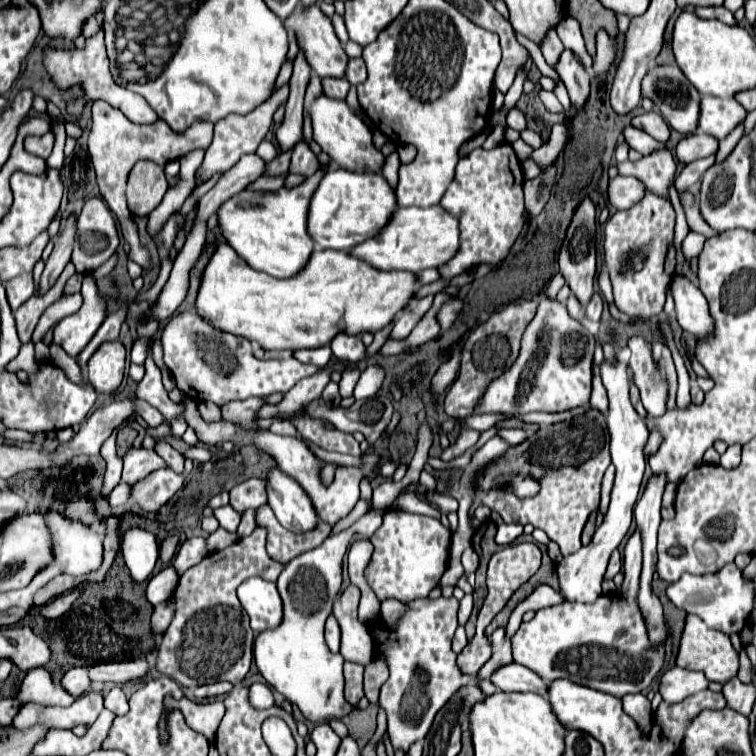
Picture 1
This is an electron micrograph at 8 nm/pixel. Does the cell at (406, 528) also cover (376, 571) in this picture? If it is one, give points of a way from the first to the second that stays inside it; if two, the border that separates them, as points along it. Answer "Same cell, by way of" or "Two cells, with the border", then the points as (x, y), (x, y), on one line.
Same cell, by way of (403, 552), (393, 561), (390, 575)

